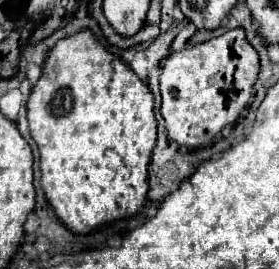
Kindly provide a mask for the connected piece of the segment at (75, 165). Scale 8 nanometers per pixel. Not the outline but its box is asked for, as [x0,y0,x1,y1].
[28,29,156,233]

